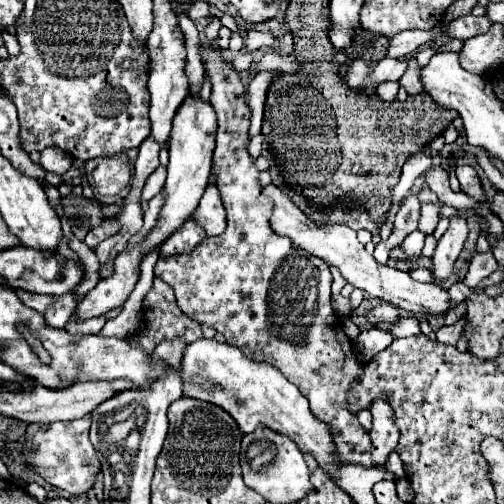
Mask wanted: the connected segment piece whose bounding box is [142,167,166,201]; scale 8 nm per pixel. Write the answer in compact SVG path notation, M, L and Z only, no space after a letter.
M158 167L146 181L144 185L144 193L142 193L142 201L150 201L154 195L158 195L164 187L164 177L166 177L166 169Z

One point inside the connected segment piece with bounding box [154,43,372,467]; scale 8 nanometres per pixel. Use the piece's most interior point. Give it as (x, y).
(249, 284)

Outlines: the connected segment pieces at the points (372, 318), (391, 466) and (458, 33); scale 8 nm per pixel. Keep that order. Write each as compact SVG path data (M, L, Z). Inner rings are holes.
M378 303L374 309L370 309L368 313L364 313L364 317L376 327L378 323L398 323L400 319L400 311L390 305L390 303Z
M396 451L390 453L388 463L386 463L386 471L392 473L394 479L404 479L404 477L406 477L406 473L404 473L404 469L402 469L402 461L400 461L400 457L398 457Z
M466 15L466 17L460 17L456 21L452 21L446 29L446 35L452 37L452 39L460 39L460 41L466 41L470 37L476 37L480 33L488 33L488 29L492 27L492 19L482 15L482 17L474 17L474 15Z

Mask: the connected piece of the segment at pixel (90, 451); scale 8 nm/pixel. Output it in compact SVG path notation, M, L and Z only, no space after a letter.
M92 415L72 421L50 425L30 424L26 430L26 442L22 455L28 465L50 485L64 489L72 495L82 495L96 483L100 461L90 443L89 432Z

